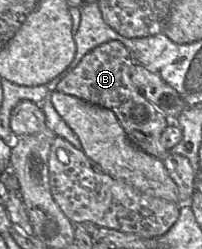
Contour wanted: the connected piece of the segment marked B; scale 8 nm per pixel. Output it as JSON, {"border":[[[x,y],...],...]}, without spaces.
{"border":[[[111,40],[89,51],[58,83],[56,89],[113,111],[129,140],[142,151],[164,162],[170,151],[162,146],[160,138],[167,126],[173,122],[133,84],[130,69],[134,63],[125,46],[119,41]]]}

